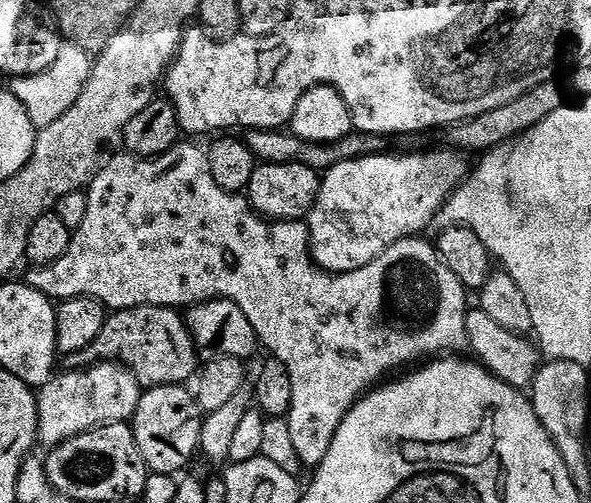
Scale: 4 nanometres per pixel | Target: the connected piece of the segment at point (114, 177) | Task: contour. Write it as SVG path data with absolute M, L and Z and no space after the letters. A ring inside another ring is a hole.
M180 141L175 144L173 149L169 149L164 155L158 155L155 159L140 159L138 155L120 153L120 155L113 156L108 163L106 160L96 170L86 188L89 209L85 209L85 221L81 221L79 228L73 232L65 257L61 257L50 267L36 267L28 270L25 281L52 301L89 297L102 303L112 312L124 311L130 307L190 309L196 303L208 303L211 299L233 301L241 309L241 313L245 313L245 317L249 317L249 325L253 325L260 344L264 348L267 346L266 354L270 358L281 361L281 365L285 365L285 369L289 369L289 382L293 384L293 401L285 420L288 423L290 440L293 441L302 466L314 469L319 466L325 453L329 453L329 445L333 441L341 421L358 401L360 395L368 389L380 386L388 377L394 376L412 365L422 364L424 361L442 356L444 353L459 353L462 352L459 350L467 347L467 312L469 310L467 298L469 298L469 292L440 261L438 250L432 244L430 247L423 237L397 241L393 245L389 245L389 249L385 249L385 253L381 253L381 257L369 261L369 265L365 265L361 269L346 271L340 275L315 266L315 260L311 258L311 233L307 229L306 222L300 220L272 222L264 219L254 211L248 198L234 191L221 189L221 185L217 185L217 181L213 181L207 151L204 148L194 147L191 143L194 142Z

